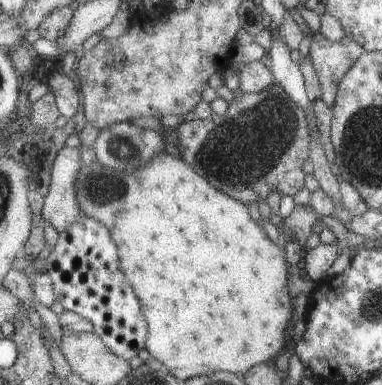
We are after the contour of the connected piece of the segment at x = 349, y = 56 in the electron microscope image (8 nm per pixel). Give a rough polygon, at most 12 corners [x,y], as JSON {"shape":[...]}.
{"shape":[[312,35],[310,55],[323,100],[336,106],[341,82],[366,52],[349,35]]}

